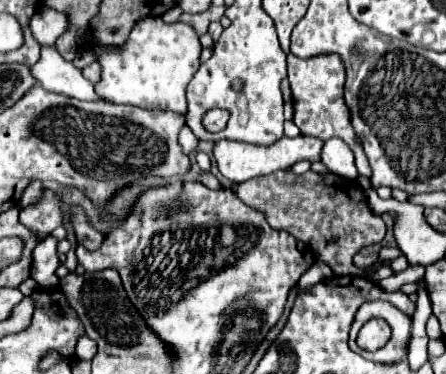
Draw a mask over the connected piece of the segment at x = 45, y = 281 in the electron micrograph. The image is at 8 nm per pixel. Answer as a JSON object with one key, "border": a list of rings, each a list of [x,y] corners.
{"border":[[[46,237],[44,241],[40,241],[34,247],[34,263],[32,263],[32,271],[30,277],[38,283],[38,287],[48,289],[48,287],[56,287],[60,283],[60,279],[56,277],[56,269],[58,269],[58,253],[56,253],[56,239],[54,237]]]}

